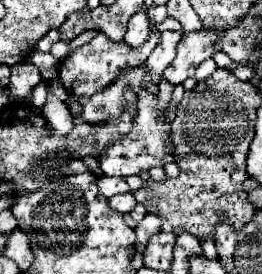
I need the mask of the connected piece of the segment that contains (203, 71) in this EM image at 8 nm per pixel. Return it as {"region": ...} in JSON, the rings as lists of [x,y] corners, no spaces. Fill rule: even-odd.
{"region":[[[210,58],[210,60],[206,60],[206,62],[202,62],[200,66],[198,66],[198,70],[196,70],[196,74],[194,74],[194,78],[196,80],[206,80],[214,70],[216,70],[218,66],[216,66],[216,62]]]}

